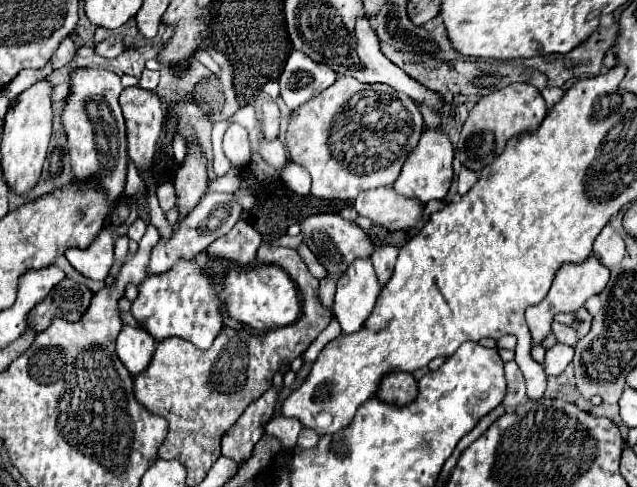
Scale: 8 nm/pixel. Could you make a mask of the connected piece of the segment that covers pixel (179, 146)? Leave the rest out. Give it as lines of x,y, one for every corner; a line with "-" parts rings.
179,133
175,135
175,141
173,141
173,153
175,153
175,159
181,163
183,157
187,155
187,141
185,137
181,137

